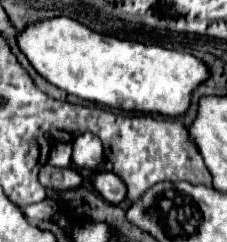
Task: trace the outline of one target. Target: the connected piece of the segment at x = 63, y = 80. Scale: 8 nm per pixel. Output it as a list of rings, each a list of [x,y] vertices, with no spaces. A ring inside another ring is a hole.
[[[57,16],[45,22],[35,22],[27,26],[19,36],[19,48],[25,52],[33,68],[51,84],[57,88],[79,96],[89,102],[97,102],[107,108],[117,108],[125,112],[149,112],[149,114],[161,114],[169,118],[179,118],[183,116],[189,106],[191,106],[191,96],[193,92],[211,78],[209,66],[185,52],[177,50],[167,50],[161,46],[145,46],[139,42],[131,40],[119,40],[115,36],[99,34],[89,30],[87,26],[67,18],[67,16]]]

